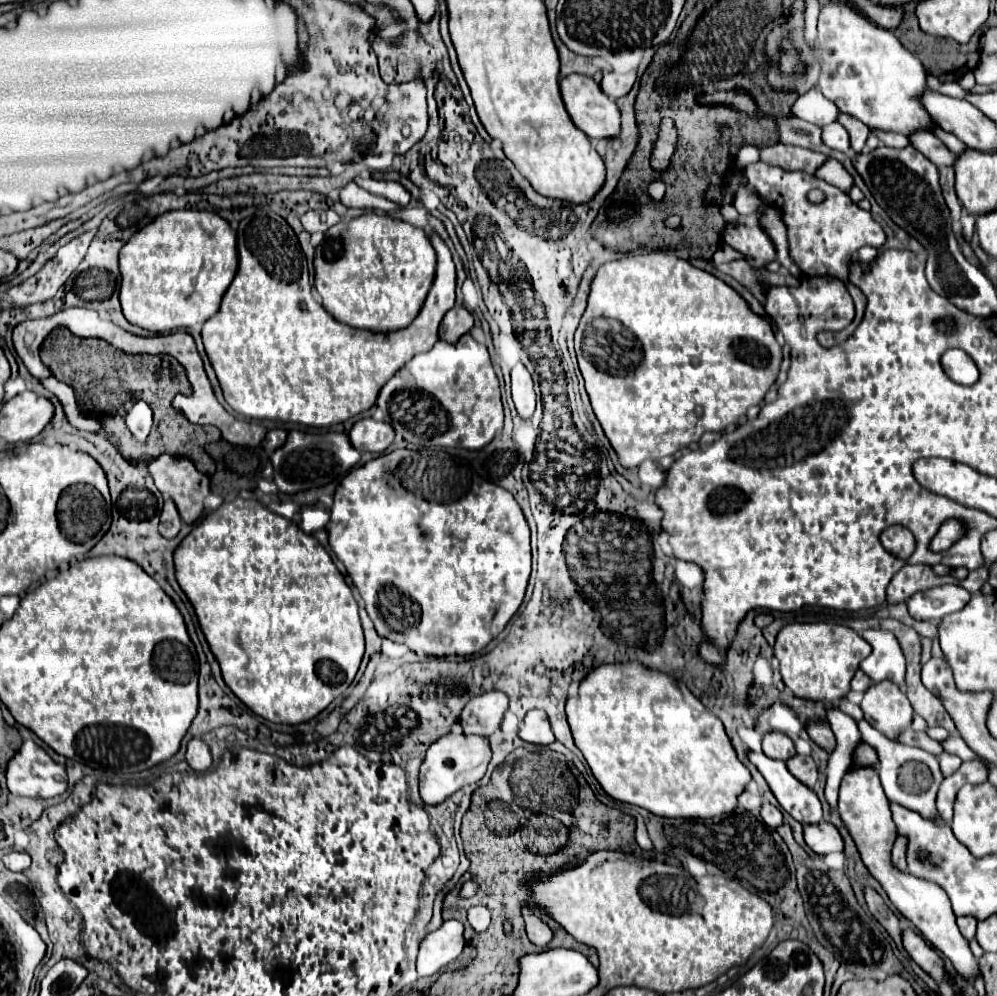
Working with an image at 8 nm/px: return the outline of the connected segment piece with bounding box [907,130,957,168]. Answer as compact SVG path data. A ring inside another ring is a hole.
M915 130L907 138L909 138L909 144L915 150L919 150L921 154L925 154L931 162L935 162L937 168L941 168L941 166L953 166L955 160L957 160L957 154L947 150L947 146L937 136L933 136L927 130Z

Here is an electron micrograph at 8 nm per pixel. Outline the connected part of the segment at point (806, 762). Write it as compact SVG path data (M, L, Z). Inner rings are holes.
M795 754L795 756L791 756L787 760L787 768L805 786L809 786L809 788L815 786L815 782L817 782L817 764L815 764L815 760L811 756Z

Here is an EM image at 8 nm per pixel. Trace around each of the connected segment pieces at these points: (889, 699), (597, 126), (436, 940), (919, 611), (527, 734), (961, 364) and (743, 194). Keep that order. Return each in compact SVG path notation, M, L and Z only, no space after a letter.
M891 680L871 684L861 700L861 710L871 726L887 734L887 738L897 738L911 724L913 716L907 696Z
M569 74L565 78L561 78L559 82L561 88L561 98L563 104L573 120L573 124L585 132L591 140L603 140L603 138L613 138L619 134L621 128L621 114L619 108L615 106L615 102L611 102L599 88L599 84L583 74Z
M447 920L439 930L429 932L421 940L417 956L417 974L421 978L433 976L463 952L465 948L463 930L465 930L463 922Z
M955 584L937 586L925 592L917 592L909 598L909 614L915 620L941 620L943 616L963 609L971 594Z
M543 710L527 712L525 724L523 724L519 736L521 736L521 740L525 740L529 744L541 744L541 746L555 742L549 718L547 718L547 714Z
M947 350L941 358L943 362L943 368L947 372L947 376L957 382L957 384L963 384L963 386L971 386L977 382L979 378L979 370L975 366L975 362L963 352L963 350Z
M745 184L737 190L733 206L739 214L755 214L759 208L759 200L749 192L749 188L745 188Z

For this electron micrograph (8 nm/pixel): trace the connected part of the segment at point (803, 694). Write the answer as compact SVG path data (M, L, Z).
M829 622L809 624L785 624L773 646L773 654L779 660L779 670L785 686L799 698L819 700L825 704L837 704L839 698L849 694L849 682L859 668L859 662L871 652L871 646L851 628Z

